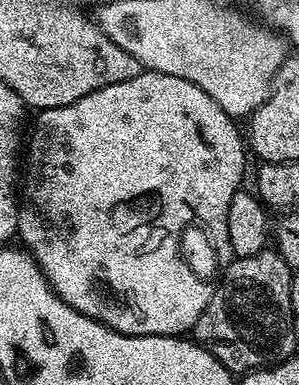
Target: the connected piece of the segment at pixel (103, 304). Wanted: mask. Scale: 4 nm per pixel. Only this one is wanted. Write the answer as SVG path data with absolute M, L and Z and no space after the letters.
M145 70L131 80L99 88L66 106L40 111L36 117L33 135L27 138L29 159L23 162L23 185L19 190L16 237L21 238L20 245L32 254L37 266L45 273L45 279L57 291L58 298L76 308L80 314L96 318L112 330L131 336L176 338L188 335L199 316L203 316L203 308L207 308L211 300L215 283L234 257L227 236L227 208L231 208L231 200L242 189L245 152L247 154L242 131L241 134L237 131L238 123L230 114L223 112L211 96L207 96L203 88L191 84L191 80L154 70Z

